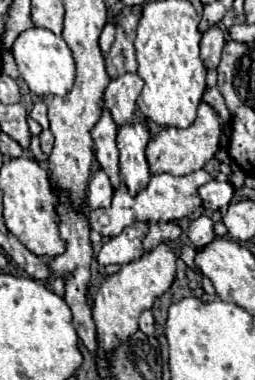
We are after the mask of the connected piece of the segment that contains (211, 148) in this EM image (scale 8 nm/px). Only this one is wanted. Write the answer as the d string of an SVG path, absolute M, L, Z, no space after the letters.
M200 102L196 122L190 128L186 128L186 130L182 130L182 128L162 128L160 134L152 138L152 144L148 144L148 152L146 152L150 172L152 174L168 172L168 174L174 174L174 176L184 176L184 174L190 174L194 170L204 168L204 164L218 150L220 132L222 132L222 126L220 126L220 120L218 120L216 112L206 102Z

